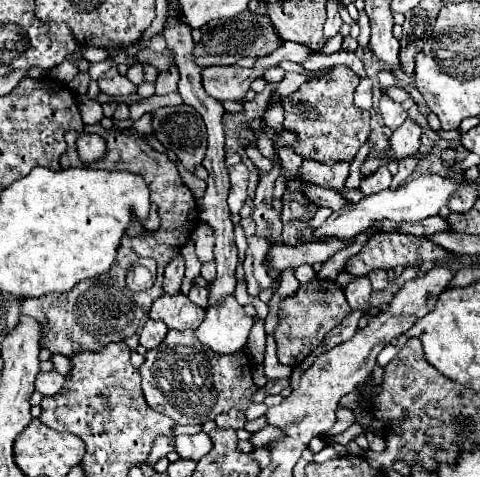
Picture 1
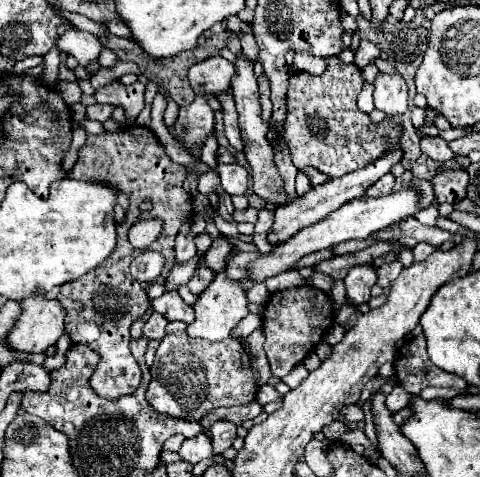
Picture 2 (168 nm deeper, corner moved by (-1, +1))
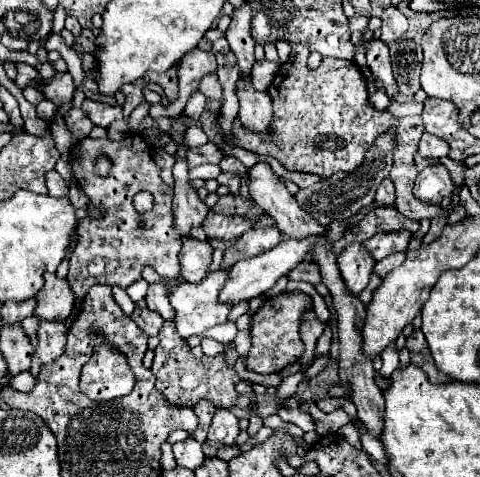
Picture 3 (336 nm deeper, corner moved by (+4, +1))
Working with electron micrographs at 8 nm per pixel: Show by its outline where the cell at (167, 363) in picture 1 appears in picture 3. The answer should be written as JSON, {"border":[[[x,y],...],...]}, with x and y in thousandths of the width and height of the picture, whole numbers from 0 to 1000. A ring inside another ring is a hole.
{"border":[[[348,671],[340,675],[340,688],[331,696],[331,725],[323,730],[323,751],[319,751],[319,767],[315,780],[327,792],[327,818],[356,843],[356,847],[381,847],[390,855],[398,855],[402,847],[410,847],[415,839],[435,839],[444,843],[452,855],[485,855],[494,843],[494,822],[490,822],[490,805],[494,805],[494,780],[481,776],[469,763],[469,751],[456,742],[448,751],[427,746],[423,755],[410,755],[398,742],[398,730],[385,721],[385,713],[369,700],[365,692],[365,675]]]}

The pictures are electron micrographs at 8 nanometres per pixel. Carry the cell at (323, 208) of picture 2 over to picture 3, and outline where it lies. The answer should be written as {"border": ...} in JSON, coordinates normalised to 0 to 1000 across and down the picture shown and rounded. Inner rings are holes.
{"border":[[[527,478],[510,486],[485,516],[469,520],[469,537],[460,549],[465,566],[477,566],[490,549],[535,537],[573,520],[590,503],[590,491],[577,478]]]}

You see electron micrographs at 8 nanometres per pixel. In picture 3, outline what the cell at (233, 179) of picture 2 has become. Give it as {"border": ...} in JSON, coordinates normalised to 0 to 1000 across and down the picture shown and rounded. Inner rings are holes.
{"border":[[[419,344],[410,352],[398,356],[398,373],[402,377],[440,377],[440,373],[452,373],[460,365],[460,352],[452,344]]]}

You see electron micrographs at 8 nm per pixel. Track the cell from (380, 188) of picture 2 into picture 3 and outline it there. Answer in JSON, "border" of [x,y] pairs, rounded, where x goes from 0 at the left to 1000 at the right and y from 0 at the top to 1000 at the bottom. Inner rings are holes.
{"border":[[[802,373],[785,398],[785,411],[781,411],[781,423],[785,428],[823,428],[823,390],[815,382],[815,373]]]}

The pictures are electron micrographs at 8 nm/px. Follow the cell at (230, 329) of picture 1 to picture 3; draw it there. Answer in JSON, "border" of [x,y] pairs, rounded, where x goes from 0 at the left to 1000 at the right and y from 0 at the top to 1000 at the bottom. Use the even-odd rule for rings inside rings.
{"border":[[[452,566],[435,579],[427,579],[415,595],[377,591],[373,604],[352,608],[352,629],[356,629],[356,642],[365,646],[365,683],[369,683],[369,696],[377,700],[377,709],[394,709],[394,704],[406,704],[406,700],[423,704],[431,688],[440,688],[448,679],[465,679],[473,671],[481,642],[456,637],[456,629],[452,629],[469,591],[473,591],[473,570]]]}

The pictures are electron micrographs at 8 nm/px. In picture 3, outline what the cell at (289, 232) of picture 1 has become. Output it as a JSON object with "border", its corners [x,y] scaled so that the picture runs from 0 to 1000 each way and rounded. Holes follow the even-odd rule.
{"border":[[[502,155],[490,176],[490,197],[498,205],[498,247],[527,277],[556,277],[565,260],[565,205],[552,193],[535,193],[523,176],[519,155]]]}

